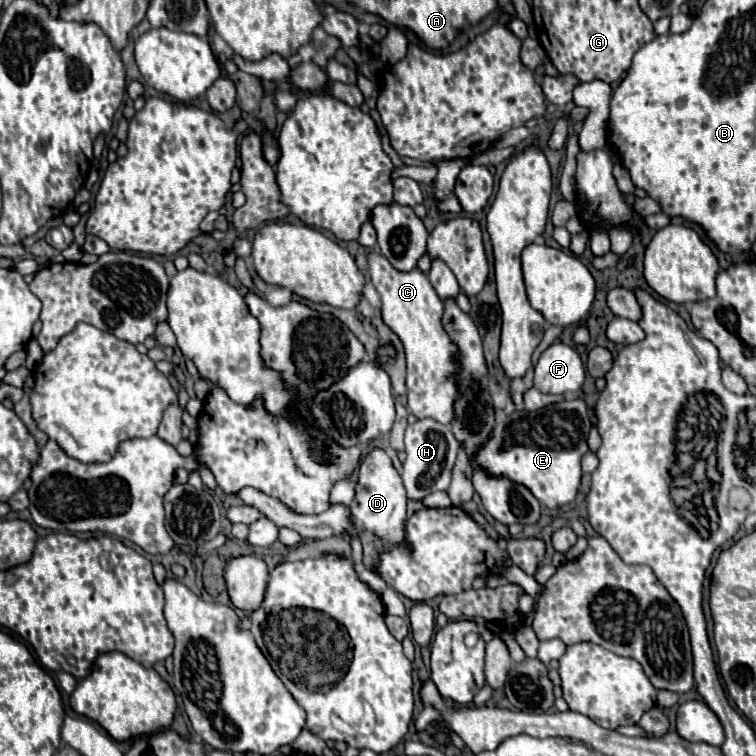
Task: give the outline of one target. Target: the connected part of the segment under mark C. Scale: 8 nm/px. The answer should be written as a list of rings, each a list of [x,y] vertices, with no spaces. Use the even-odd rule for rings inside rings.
[[[370,252],[366,258],[370,282],[382,298],[382,318],[392,332],[398,334],[406,350],[408,410],[418,420],[432,418],[440,424],[450,424],[452,404],[456,400],[456,362],[452,360],[456,348],[452,348],[452,342],[440,324],[444,310],[442,300],[422,270],[414,268],[410,272],[400,272],[380,252]]]

